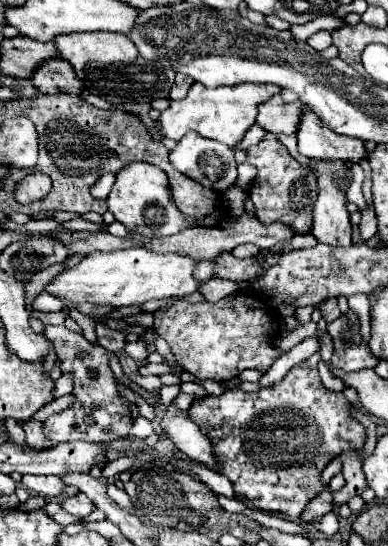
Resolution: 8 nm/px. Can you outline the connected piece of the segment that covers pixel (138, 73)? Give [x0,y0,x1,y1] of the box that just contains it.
[55,32,175,102]

